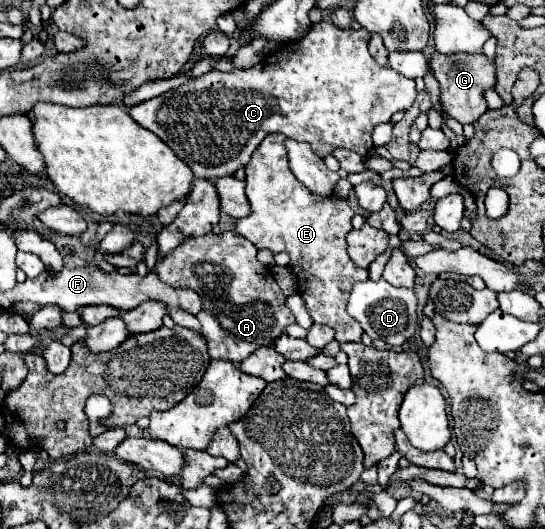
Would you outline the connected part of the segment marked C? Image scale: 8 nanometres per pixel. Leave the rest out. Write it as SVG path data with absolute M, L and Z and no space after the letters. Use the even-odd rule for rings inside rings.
M321 21L313 25L301 41L289 43L289 47L283 45L277 53L265 57L251 69L233 69L229 73L209 71L189 85L131 107L129 115L165 141L173 153L191 167L195 179L205 181L229 177L239 167L245 167L269 133L283 133L297 141L307 141L319 157L329 155L335 147L345 147L367 157L373 149L373 129L379 123L389 123L393 113L407 111L417 93L413 79L401 77L395 69L377 65L367 51L367 41L369 31L365 29L343 31L333 23Z

